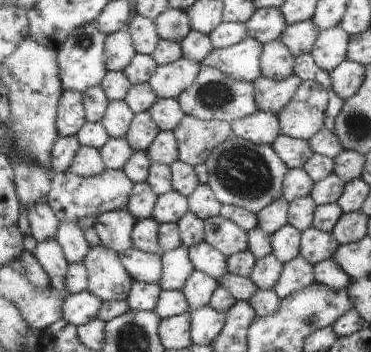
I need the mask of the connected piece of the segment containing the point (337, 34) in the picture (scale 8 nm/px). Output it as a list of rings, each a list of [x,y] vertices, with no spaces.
[[[342,25],[324,30],[312,52],[313,56],[323,70],[332,73],[349,59],[351,41],[352,36]]]

